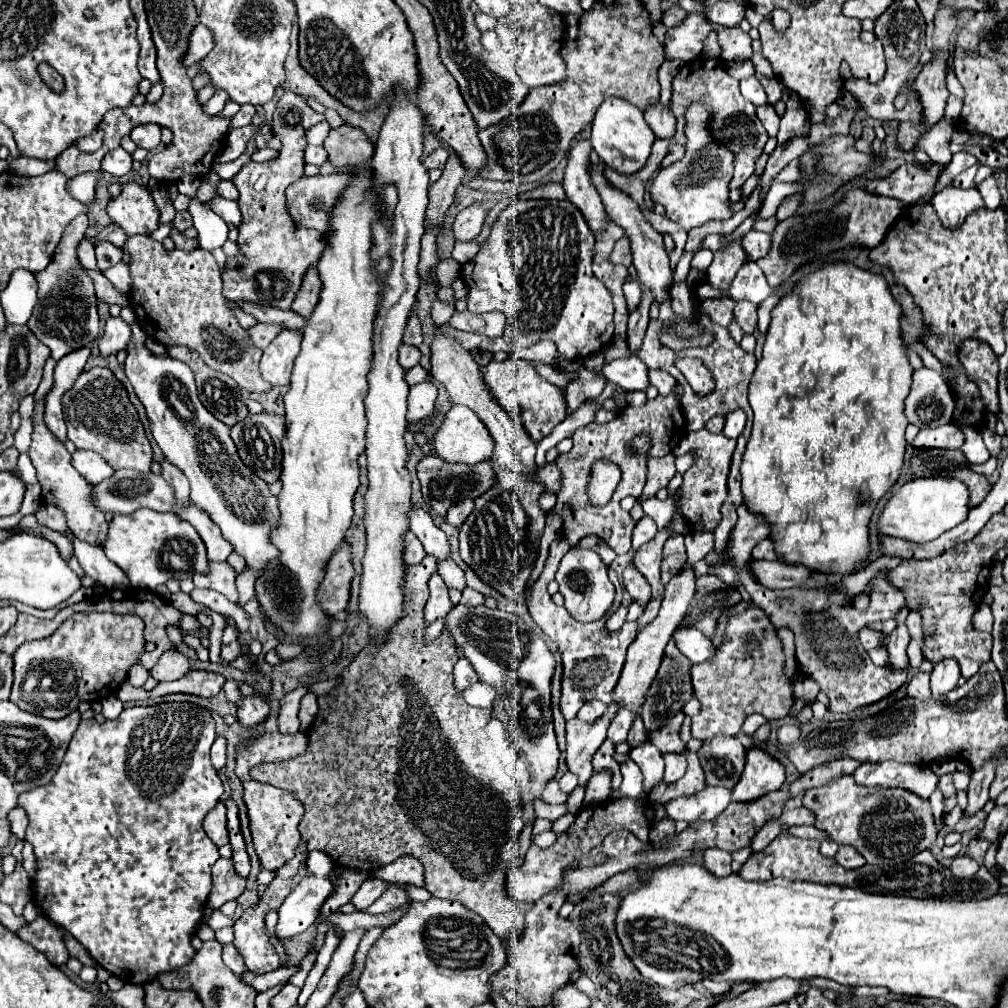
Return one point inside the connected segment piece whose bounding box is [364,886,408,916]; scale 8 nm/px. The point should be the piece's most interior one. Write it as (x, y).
(393, 898)

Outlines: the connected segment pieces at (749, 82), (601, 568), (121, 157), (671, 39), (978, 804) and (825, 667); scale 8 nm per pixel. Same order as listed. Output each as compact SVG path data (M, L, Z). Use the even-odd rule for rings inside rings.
M750 76L750 78L742 80L742 82L740 82L740 92L742 92L742 96L744 96L746 100L750 100L754 106L764 106L764 104L768 104L766 92L764 92L762 84L756 80L756 76Z
M582 548L568 550L556 572L556 582L560 584L560 594L564 596L566 610L578 622L602 620L614 602L614 584L608 580L608 566L592 550L582 550Z
M122 146L116 148L114 152L106 154L106 158L102 160L102 170L112 174L112 176L124 176L132 170L132 154L128 154Z
M688 13L681 24L669 28L664 40L664 60L692 60L702 52L702 42L712 30L702 13Z
M986 764L982 770L972 774L970 786L966 790L968 792L968 806L964 810L966 816L974 816L984 808L984 804L988 802L988 788L992 780L994 780L994 764Z
M748 560L736 572L738 580L742 582L744 590L750 594L752 602L770 616L776 628L788 628L790 632L794 632L798 672L802 678L812 678L820 684L820 692L824 692L830 698L832 712L852 712L858 706L872 704L880 698L886 698L906 682L908 678L906 668L896 670L890 666L872 664L868 652L862 648L858 640L858 632L862 628L866 628L870 622L876 622L876 620L894 618L898 608L902 608L904 604L902 592L898 592L898 588L890 588L890 580L886 580L886 572L890 570L882 570L881 574L870 580L870 586L872 586L870 604L864 612L858 612L852 604L846 604L848 602L846 590L838 586L822 586L816 590L820 596L816 596L816 602L814 602L820 606L820 610L808 610L798 614L798 590L762 588L762 584L754 580L752 562L754 560Z

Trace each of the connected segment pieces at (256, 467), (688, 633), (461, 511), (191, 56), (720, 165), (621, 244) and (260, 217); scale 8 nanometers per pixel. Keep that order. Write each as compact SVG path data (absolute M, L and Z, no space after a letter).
M250 414L246 420L232 426L232 440L238 446L238 454L244 464L254 470L262 480L274 484L282 474L282 436L284 436L284 416L278 414Z
M688 628L688 630L680 630L676 634L676 642L682 654L686 654L690 658L692 664L700 664L710 660L710 656L714 656L716 648L710 642L710 638L706 638L702 632Z
M464 500L464 502L456 504L456 506L452 506L452 508L448 510L448 514L446 514L446 522L448 522L450 526L458 528L458 526L468 518L468 514L472 512L472 508L474 508L474 502L472 502L472 500Z
M196 24L192 36L190 36L190 48L186 54L186 66L198 62L200 58L204 58L210 48L214 48L214 36L210 36L210 28L206 28L204 24Z
M690 106L686 114L686 136L688 136L688 146L686 146L686 156L676 162L670 168L664 168L656 174L650 194L652 202L658 202L664 206L666 216L682 226L686 232L708 222L708 220L726 220L732 216L728 204L728 182L732 178L734 166L732 166L732 154L718 146L714 140L710 140L708 134L708 118L710 118L710 108L706 106Z
M622 236L616 244L614 244L614 250L610 254L610 264L624 264L624 266L630 266L632 264L632 252L630 252L630 242L626 240L626 236Z
M276 108L272 130L274 136L282 140L282 150L276 160L258 164L248 162L234 178L240 198L242 212L242 228L238 236L238 246L242 248L242 256L228 260L228 272L224 278L224 296L234 302L254 302L262 306L274 306L280 310L288 310L302 282L304 272L314 266L326 246L326 238L316 232L296 224L286 212L284 190L296 182L304 172L302 150L306 146L304 132L322 122L324 114L316 112L292 112L284 108Z

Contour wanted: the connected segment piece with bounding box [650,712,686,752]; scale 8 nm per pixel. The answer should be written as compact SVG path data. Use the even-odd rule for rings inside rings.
M676 714L670 724L666 724L662 730L658 732L650 732L650 740L656 744L656 748L660 748L660 752L672 750L672 752L682 752L684 750L684 742L678 738L678 728L684 720L684 714Z

